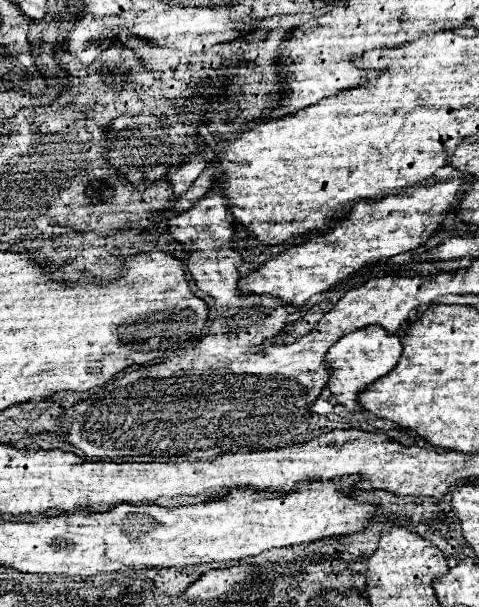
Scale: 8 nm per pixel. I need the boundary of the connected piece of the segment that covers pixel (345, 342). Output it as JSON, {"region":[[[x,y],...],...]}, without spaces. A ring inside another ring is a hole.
{"region":[[[366,326],[362,330],[346,334],[334,346],[330,346],[330,350],[326,354],[326,360],[324,360],[324,366],[330,372],[328,390],[338,398],[338,402],[344,408],[348,408],[352,412],[358,412],[360,410],[358,394],[368,384],[372,384],[374,380],[388,374],[398,364],[400,354],[402,354],[400,338],[388,334],[382,326]]]}

